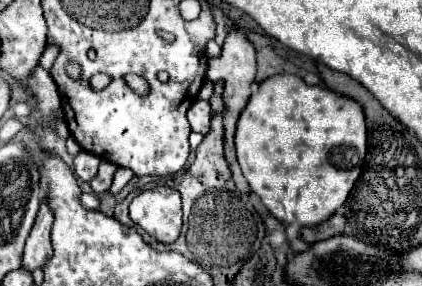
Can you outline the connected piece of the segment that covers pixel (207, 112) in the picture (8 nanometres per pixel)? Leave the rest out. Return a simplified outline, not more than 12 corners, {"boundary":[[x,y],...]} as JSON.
{"boundary":[[195,100],[187,110],[193,132],[207,134],[211,106]]}

